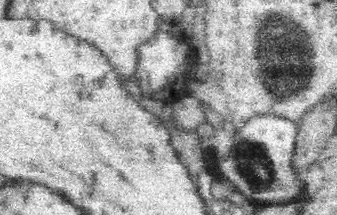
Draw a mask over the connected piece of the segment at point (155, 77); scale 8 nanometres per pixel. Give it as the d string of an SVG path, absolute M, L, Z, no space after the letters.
M158 30L152 39L146 43L136 47L136 71L133 76L139 82L141 97L152 99L168 99L168 97L160 97L164 89L172 86L178 79L178 74L183 71L187 64L188 50L192 48L188 45L188 38L172 33L172 31Z

